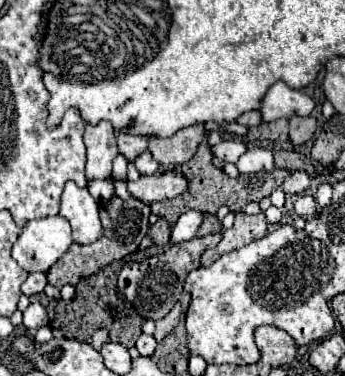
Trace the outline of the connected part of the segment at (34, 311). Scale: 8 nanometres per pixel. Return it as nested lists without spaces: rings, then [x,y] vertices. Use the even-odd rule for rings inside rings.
[[[32,302],[26,310],[24,310],[24,326],[30,328],[30,330],[36,330],[40,326],[46,326],[48,324],[48,316],[46,316],[46,310],[40,302]]]

